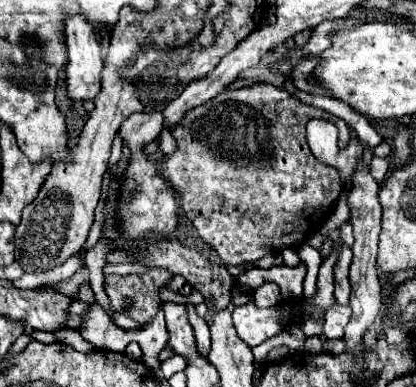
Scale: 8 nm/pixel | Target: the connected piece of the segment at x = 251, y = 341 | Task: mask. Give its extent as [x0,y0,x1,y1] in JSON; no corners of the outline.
[233,301,285,345]

